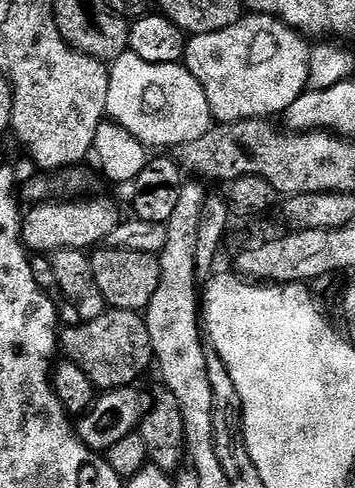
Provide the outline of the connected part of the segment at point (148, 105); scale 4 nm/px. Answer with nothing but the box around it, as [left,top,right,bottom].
[107,51,205,150]

